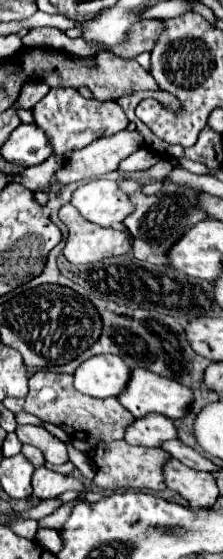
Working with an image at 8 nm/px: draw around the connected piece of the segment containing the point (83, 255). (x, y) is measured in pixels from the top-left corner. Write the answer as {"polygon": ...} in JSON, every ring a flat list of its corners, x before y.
{"polygon":[[66,204,60,210,60,220,68,226,70,238,64,248,64,256,68,262,76,264,92,264,104,258,122,256,130,252,130,240,124,232,114,228,102,228,92,222,84,222,80,212]]}

